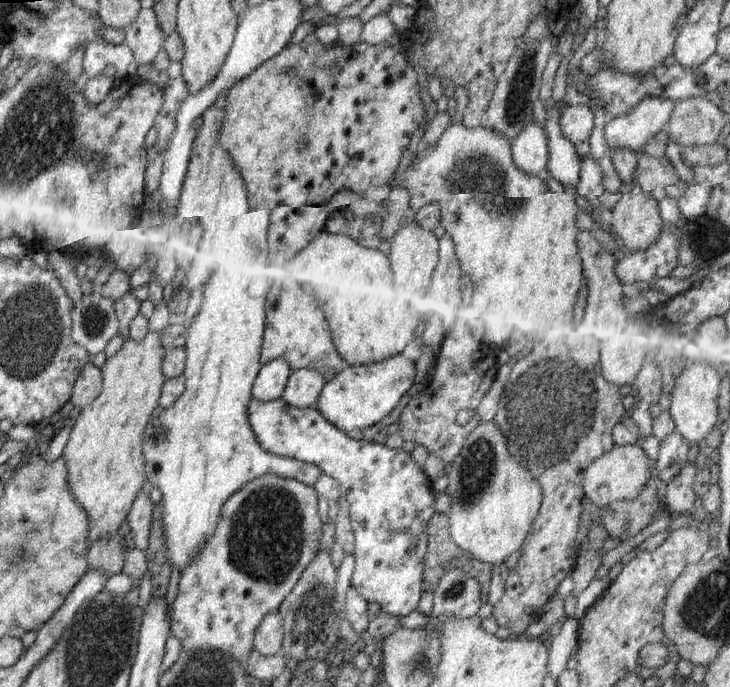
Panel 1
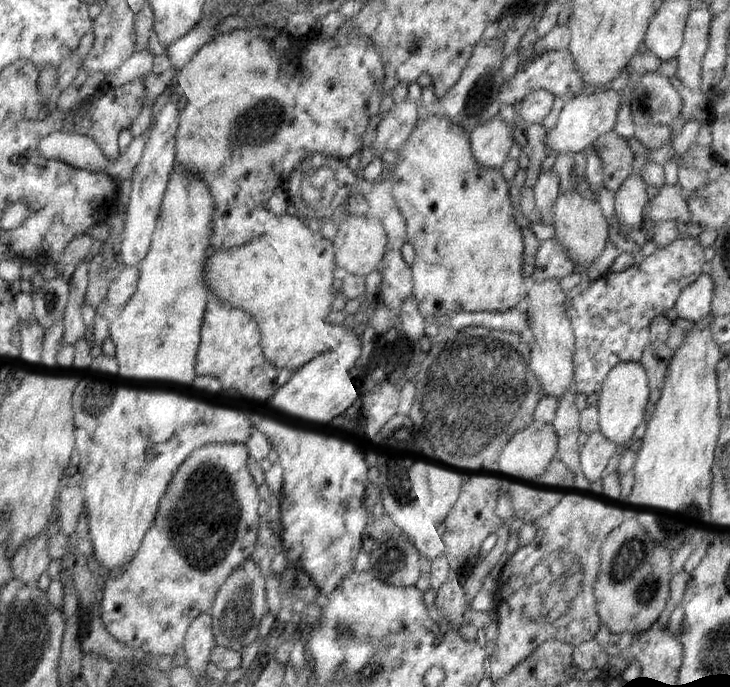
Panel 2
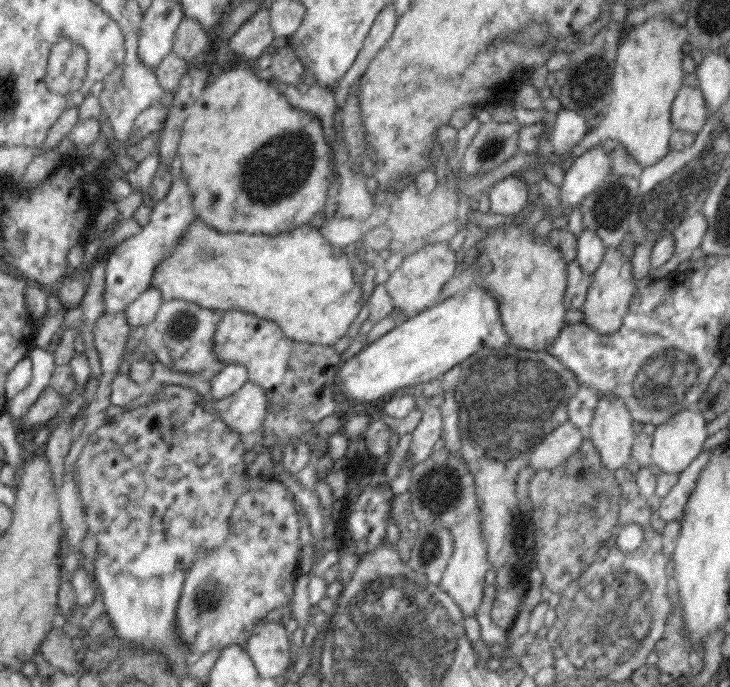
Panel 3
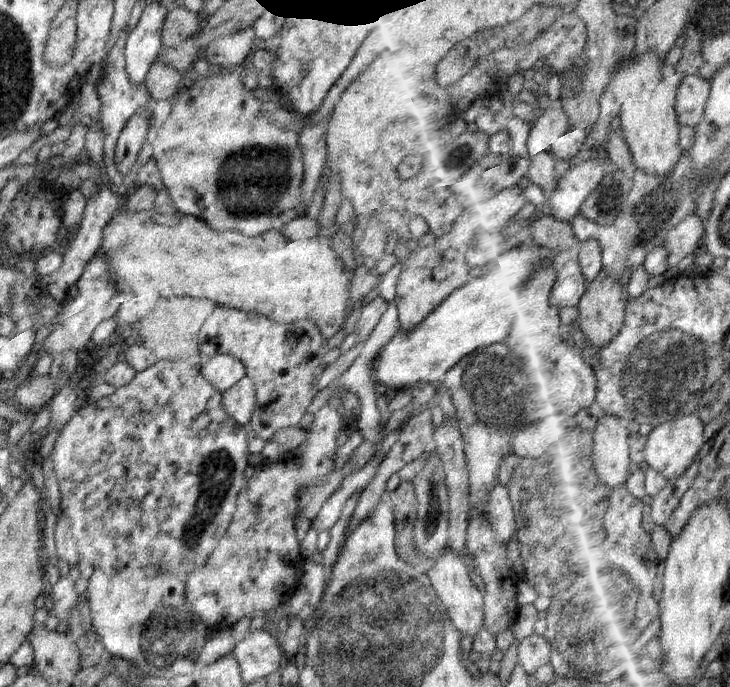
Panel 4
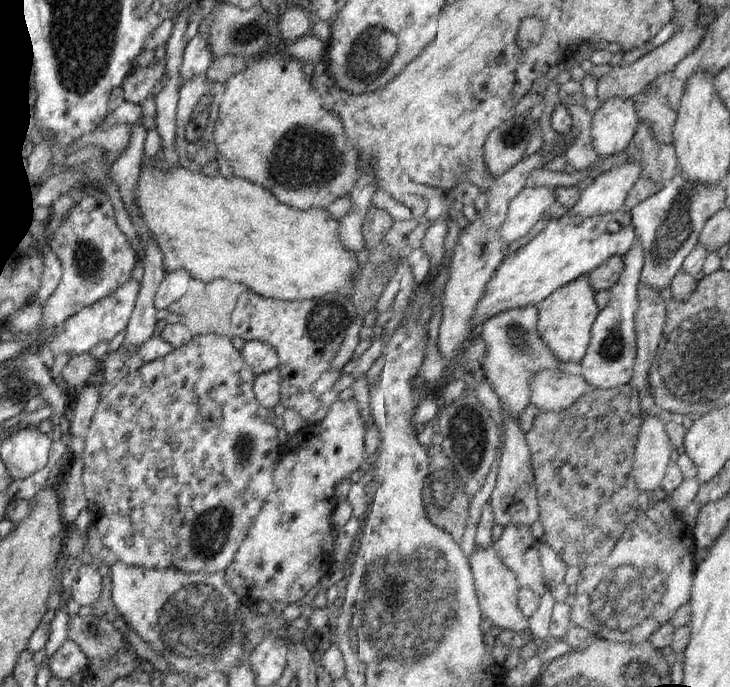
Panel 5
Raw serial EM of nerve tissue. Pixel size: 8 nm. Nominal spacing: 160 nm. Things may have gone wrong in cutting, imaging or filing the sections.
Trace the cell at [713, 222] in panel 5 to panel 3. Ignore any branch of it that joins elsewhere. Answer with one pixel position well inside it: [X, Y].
[689, 235]

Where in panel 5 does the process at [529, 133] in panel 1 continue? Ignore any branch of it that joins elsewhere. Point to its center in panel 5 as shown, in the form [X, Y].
[532, 205]

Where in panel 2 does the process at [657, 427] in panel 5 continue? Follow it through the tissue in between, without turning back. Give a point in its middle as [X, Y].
[551, 351]

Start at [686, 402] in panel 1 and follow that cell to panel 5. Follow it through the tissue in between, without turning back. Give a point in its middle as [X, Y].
[712, 441]

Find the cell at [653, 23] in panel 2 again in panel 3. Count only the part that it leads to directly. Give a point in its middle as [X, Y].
[715, 74]

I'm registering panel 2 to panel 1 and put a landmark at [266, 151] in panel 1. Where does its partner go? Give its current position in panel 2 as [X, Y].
[230, 122]

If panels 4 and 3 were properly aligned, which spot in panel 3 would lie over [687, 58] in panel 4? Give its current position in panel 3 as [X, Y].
[699, 54]

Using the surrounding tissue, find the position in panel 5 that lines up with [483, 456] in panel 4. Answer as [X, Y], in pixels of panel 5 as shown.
[518, 421]

